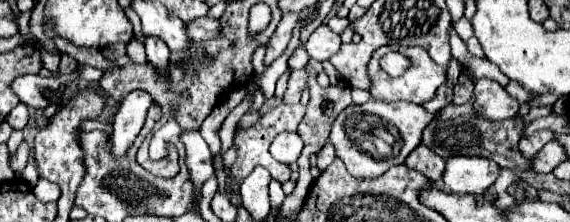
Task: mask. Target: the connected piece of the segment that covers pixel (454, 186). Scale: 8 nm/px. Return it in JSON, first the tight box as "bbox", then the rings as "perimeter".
{"bbox":[442,156,502,194],"perimeter":[[[454,156],[446,160],[442,186],[454,194],[482,194],[496,182],[500,172],[502,168],[494,160]]]}

